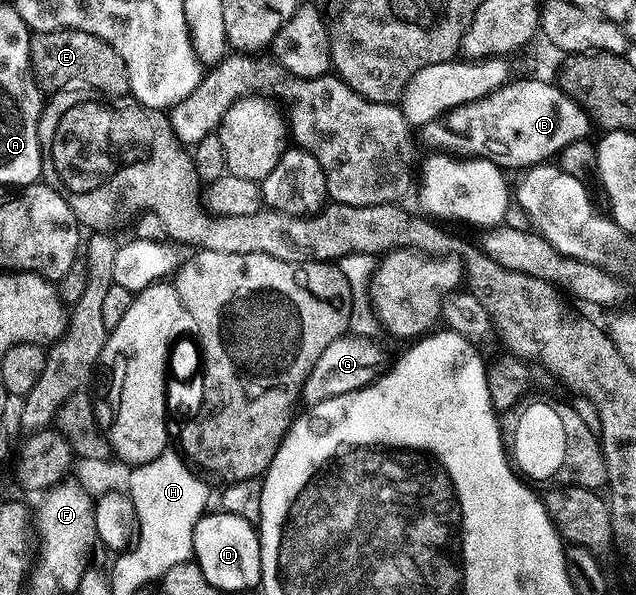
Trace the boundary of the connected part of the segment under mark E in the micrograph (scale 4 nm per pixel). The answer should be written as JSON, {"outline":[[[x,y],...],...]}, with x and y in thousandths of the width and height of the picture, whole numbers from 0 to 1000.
{"outline":[[[88,49],[72,55],[52,55],[46,71],[52,128],[58,131],[58,141],[66,151],[88,153],[135,143],[140,150],[154,150],[154,158],[173,166],[195,163],[203,156],[200,113],[193,99],[187,99],[181,79],[162,72],[162,66],[137,59],[137,52]]]}

